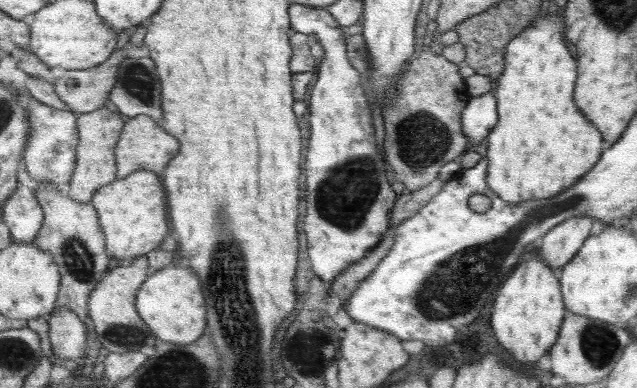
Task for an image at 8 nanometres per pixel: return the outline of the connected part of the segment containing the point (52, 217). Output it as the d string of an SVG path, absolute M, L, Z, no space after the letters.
M44 183L38 188L37 196L46 213L46 218L32 243L38 248L47 249L59 265L62 286L56 309L58 306L70 307L72 313L75 313L82 322L86 322L90 315L92 292L100 283L100 270L102 270L102 276L105 276L104 272L108 270L108 256L104 250L107 237L104 236L94 205L91 202L84 204L83 201L72 200L66 193L67 190L55 184Z

